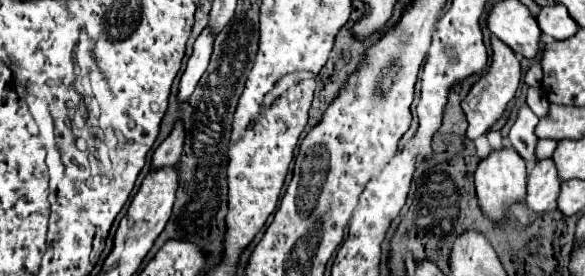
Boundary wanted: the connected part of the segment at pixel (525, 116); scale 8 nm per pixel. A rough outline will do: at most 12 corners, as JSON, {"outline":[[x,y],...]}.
{"outline":[[521,106],[509,132],[511,146],[529,168],[537,162],[539,118]]}

